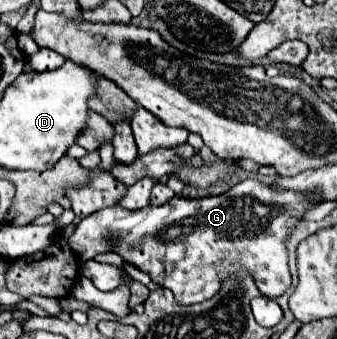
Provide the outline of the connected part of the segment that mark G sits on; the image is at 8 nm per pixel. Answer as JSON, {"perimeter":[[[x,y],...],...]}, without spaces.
{"perimeter":[[[245,179],[217,197],[185,199],[175,195],[165,205],[139,211],[105,207],[85,217],[69,243],[81,261],[105,251],[119,253],[125,261],[147,271],[155,283],[171,289],[179,305],[213,297],[221,281],[237,267],[249,267],[265,297],[279,297],[291,285],[283,241],[307,209],[307,199],[299,193],[273,191],[271,185]]]}

